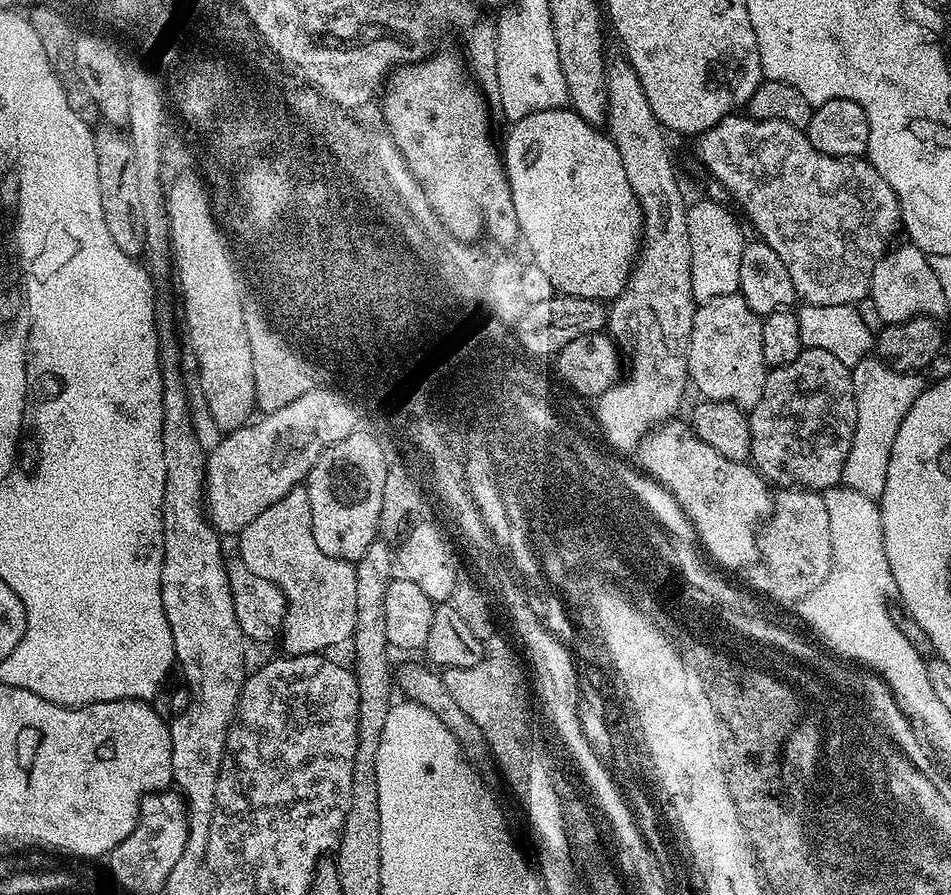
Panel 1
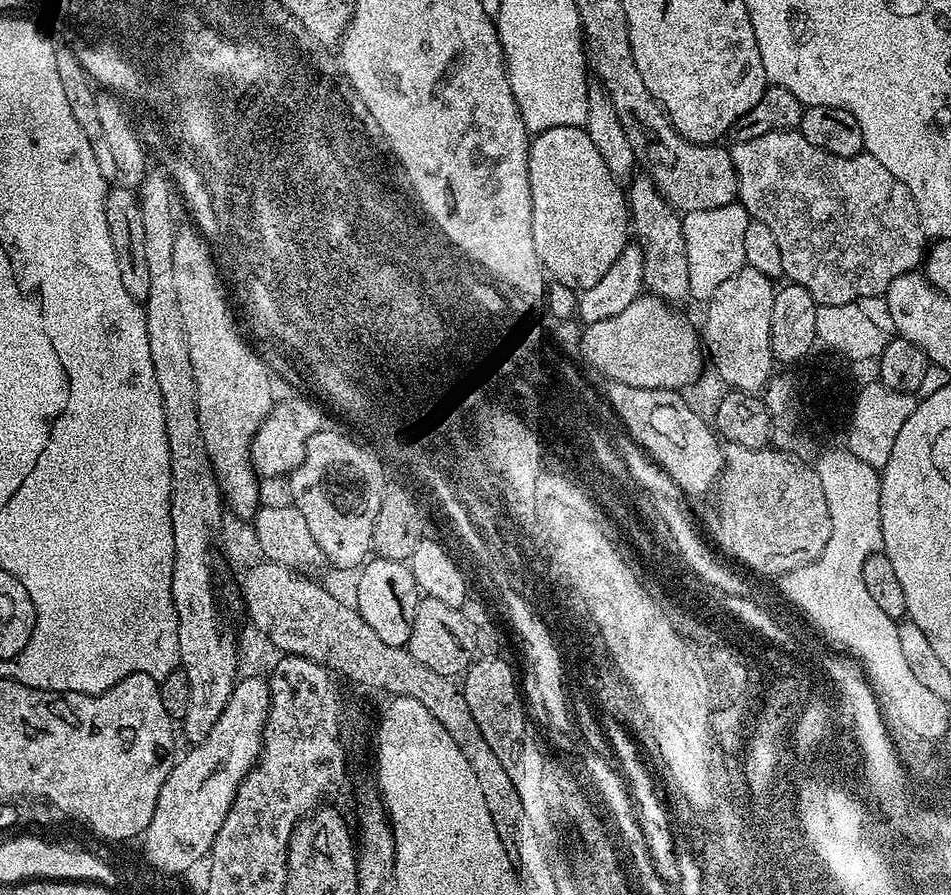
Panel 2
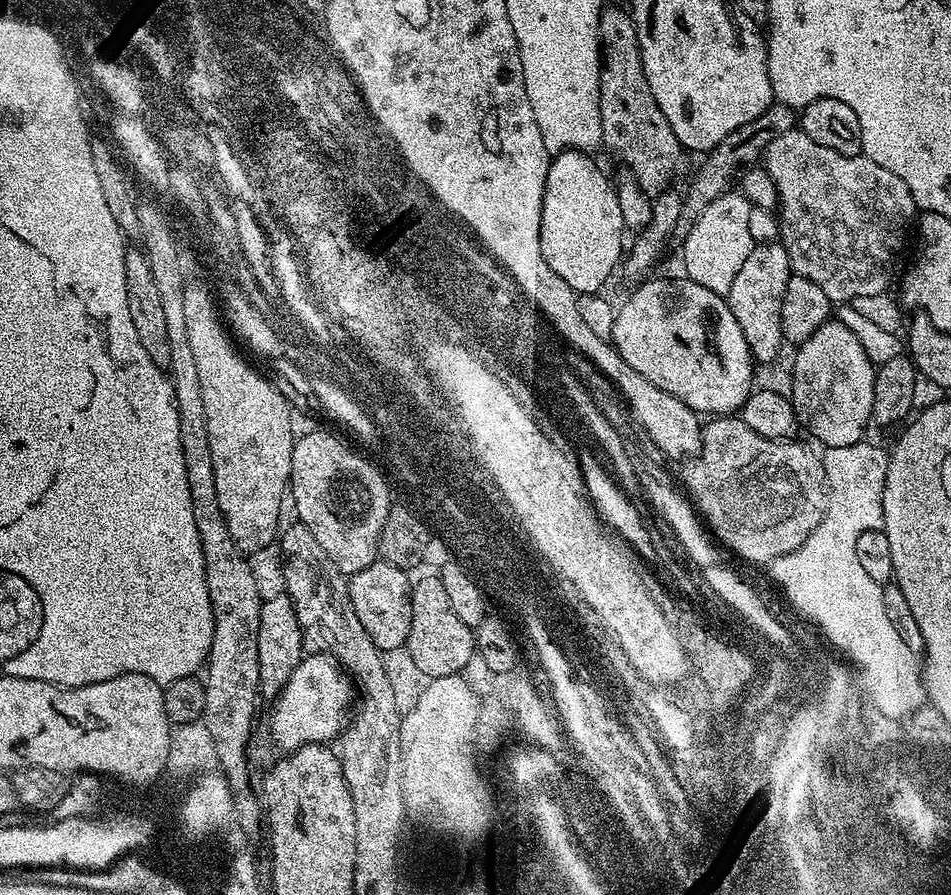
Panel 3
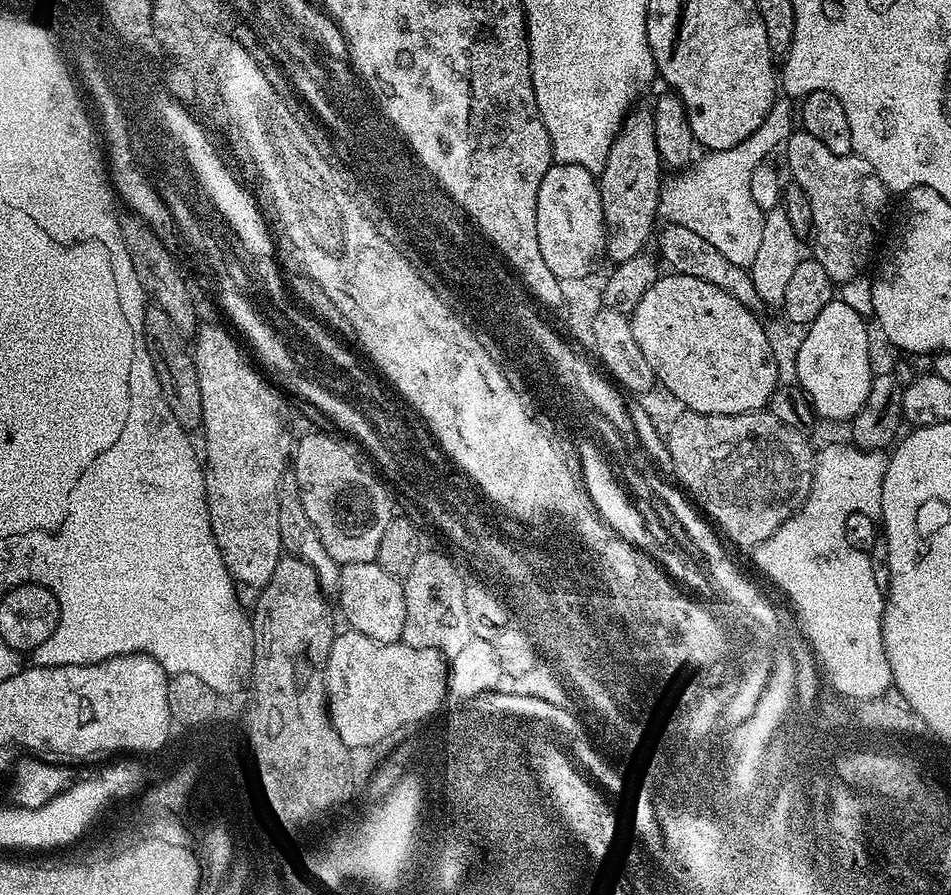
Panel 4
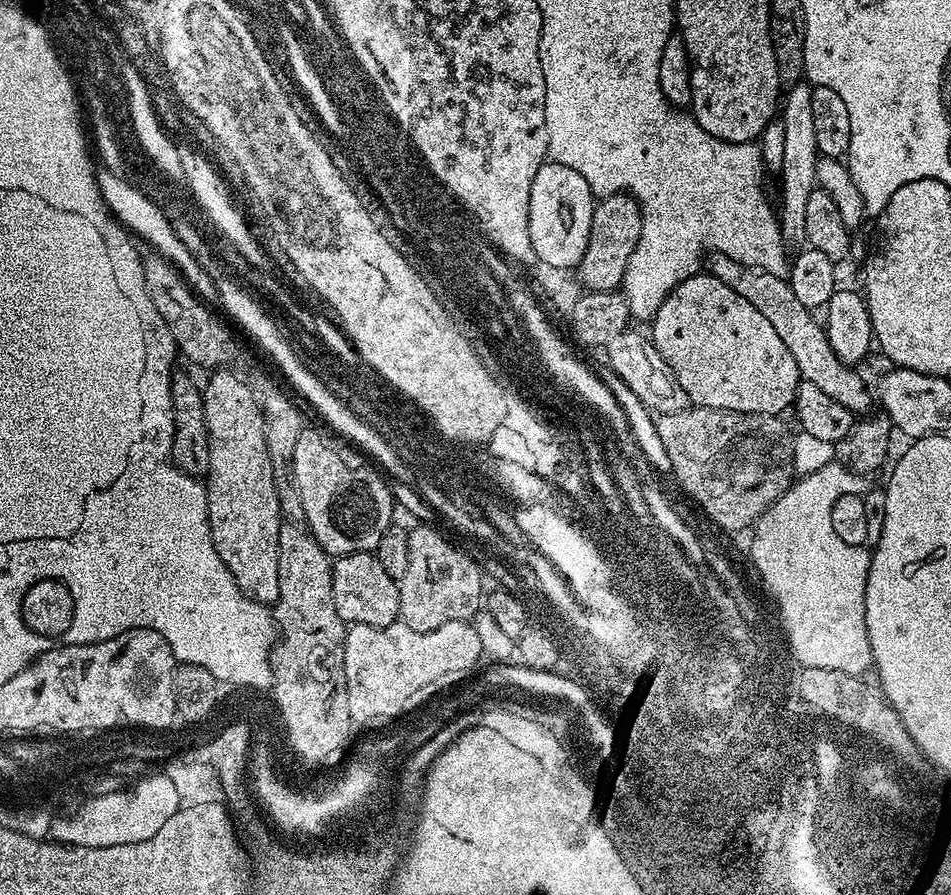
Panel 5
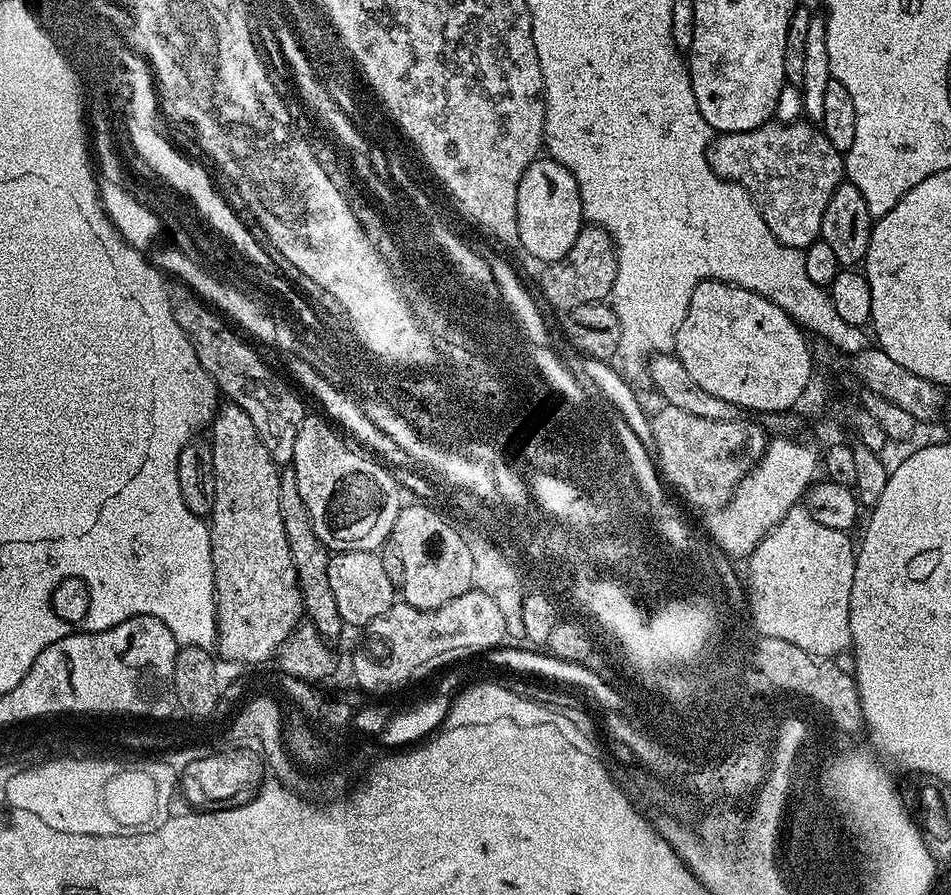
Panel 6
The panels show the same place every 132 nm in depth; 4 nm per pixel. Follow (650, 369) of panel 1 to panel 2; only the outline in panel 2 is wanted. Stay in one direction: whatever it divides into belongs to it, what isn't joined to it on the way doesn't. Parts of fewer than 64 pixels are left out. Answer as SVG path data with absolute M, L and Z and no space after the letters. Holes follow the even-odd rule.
M643 174L633 176L630 187L632 190L627 191L626 199L635 239L644 251L644 287L651 295L659 296L673 306L679 305L679 300L693 295L690 290L690 266L686 262L688 241L685 221L656 189L656 183L650 177Z

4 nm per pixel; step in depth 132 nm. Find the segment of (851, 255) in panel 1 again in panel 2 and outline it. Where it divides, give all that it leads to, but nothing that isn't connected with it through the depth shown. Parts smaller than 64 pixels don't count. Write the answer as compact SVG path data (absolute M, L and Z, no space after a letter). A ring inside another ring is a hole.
M799 130L762 134L762 138L750 138L750 142L733 143L730 151L736 171L738 203L748 211L751 219L766 222L766 226L773 232L774 238L778 242L779 252L782 253L784 276L791 283L810 290L817 305L839 306L842 303L857 303L862 298L883 296L885 290L890 286L890 282L894 282L894 278L907 272L915 272L925 263L926 229L920 221L920 211L912 197L912 190L904 185L903 180L894 178L894 174L890 174L890 170L886 170L886 166L882 166L882 162L878 162L878 158L867 154L842 158L830 154L826 150L818 150L818 146L810 146L810 142L806 142L806 138Z

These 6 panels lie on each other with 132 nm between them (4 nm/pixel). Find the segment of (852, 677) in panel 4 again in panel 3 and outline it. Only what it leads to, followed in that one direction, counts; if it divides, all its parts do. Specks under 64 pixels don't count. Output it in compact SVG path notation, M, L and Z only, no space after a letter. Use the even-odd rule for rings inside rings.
M834 446L824 448L824 486L828 494L828 505L824 507L822 522L798 546L796 550L779 556L770 565L772 576L781 593L792 595L801 615L810 621L828 643L840 648L848 648L856 660L860 660L860 668L864 668L864 684L868 684L868 692L872 692L872 700L884 708L884 712L904 712L904 666L900 668L900 654L862 654L862 648L906 648L900 635L893 629L882 606L882 587L862 570L858 563L858 553L854 546L858 542L858 534L866 530L881 530L884 527L884 487L886 486L886 470L889 453L860 452L857 446Z

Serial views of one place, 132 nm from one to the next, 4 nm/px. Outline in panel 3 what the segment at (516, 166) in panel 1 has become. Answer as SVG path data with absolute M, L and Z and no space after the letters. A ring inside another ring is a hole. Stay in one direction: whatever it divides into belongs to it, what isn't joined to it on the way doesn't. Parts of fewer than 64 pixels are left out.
M575 150L557 152L551 157L540 215L542 258L546 258L550 270L554 270L554 274L558 274L558 278L562 278L562 282L566 282L566 286L570 286L577 294L599 293L603 289L600 287L607 282L608 275L615 268L617 271L626 248L626 229L622 222L622 209L618 207L616 184L608 181L607 174L592 159L589 153Z

